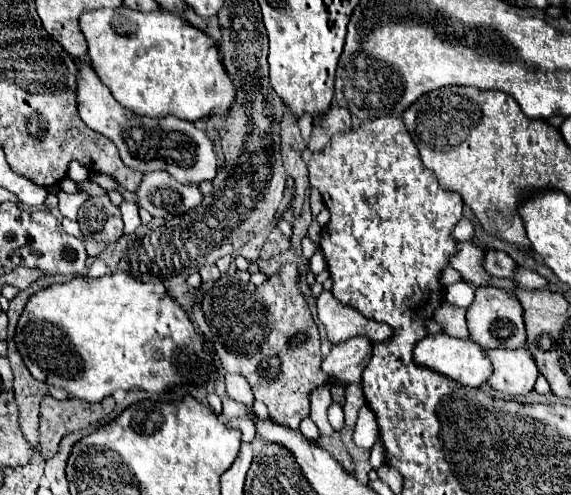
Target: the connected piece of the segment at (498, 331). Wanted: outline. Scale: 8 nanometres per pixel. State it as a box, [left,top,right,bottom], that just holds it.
[466,285,526,349]

